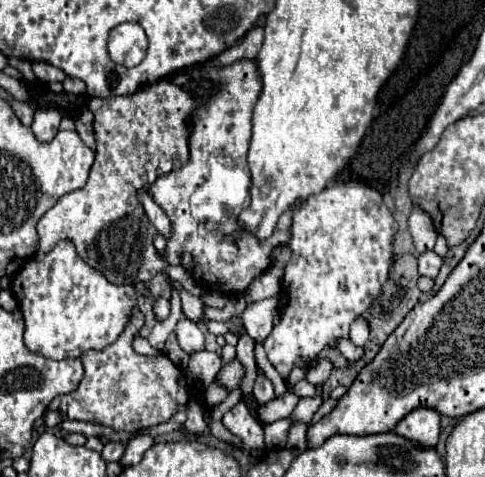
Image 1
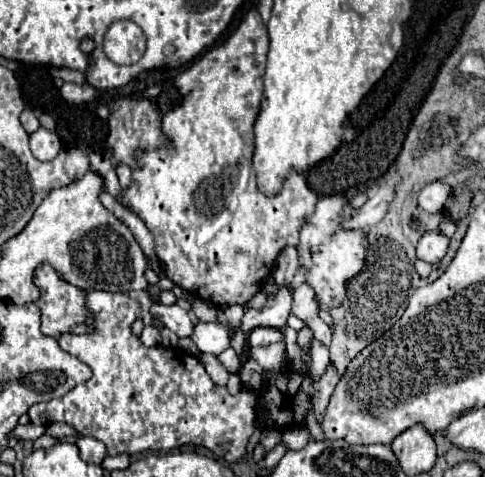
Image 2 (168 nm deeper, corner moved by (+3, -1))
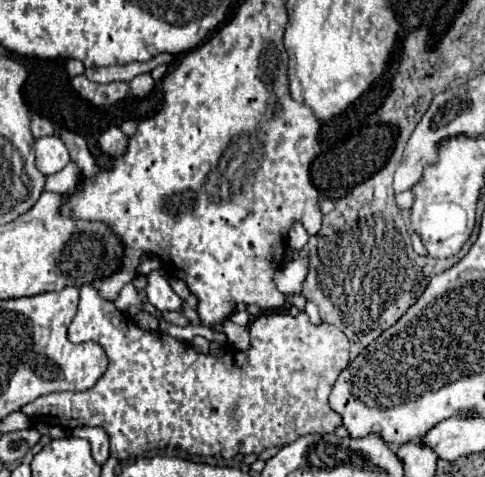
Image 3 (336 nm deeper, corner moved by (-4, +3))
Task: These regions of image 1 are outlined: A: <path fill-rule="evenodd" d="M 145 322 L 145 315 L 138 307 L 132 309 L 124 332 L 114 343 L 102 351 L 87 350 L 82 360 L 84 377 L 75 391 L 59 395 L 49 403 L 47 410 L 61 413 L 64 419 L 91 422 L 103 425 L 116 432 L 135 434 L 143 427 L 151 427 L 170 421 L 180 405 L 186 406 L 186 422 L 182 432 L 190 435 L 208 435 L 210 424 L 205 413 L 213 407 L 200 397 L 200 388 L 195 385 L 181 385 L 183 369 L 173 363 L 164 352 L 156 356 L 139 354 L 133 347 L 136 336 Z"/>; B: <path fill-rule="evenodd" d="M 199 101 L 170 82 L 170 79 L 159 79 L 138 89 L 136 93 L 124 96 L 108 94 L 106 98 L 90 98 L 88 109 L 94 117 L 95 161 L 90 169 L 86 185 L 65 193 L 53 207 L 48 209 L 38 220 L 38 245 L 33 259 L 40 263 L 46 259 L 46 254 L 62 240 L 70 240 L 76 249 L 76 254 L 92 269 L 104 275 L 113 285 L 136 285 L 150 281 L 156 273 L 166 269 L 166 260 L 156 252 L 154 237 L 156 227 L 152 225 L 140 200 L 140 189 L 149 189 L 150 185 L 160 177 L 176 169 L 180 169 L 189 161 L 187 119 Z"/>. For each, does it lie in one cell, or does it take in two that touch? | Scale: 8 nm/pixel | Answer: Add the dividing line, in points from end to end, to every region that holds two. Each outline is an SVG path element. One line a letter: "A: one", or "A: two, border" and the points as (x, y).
A: one
B: one

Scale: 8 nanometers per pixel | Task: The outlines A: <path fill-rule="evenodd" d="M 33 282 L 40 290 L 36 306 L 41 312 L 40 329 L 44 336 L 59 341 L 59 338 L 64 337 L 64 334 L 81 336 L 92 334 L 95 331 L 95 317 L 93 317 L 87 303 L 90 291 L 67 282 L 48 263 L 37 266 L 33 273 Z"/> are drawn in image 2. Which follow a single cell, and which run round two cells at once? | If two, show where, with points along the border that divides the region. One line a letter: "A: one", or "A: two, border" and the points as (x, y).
A: one

